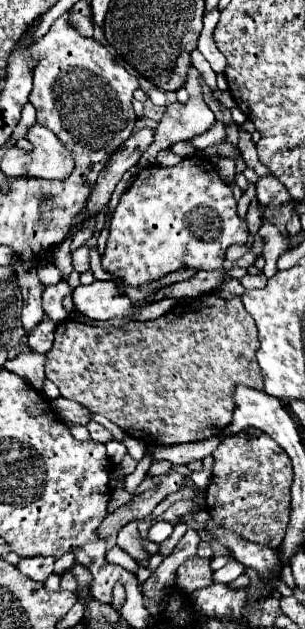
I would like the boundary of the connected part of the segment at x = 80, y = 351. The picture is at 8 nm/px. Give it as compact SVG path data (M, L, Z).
M207 293L197 299L179 301L179 305L157 321L131 321L121 327L91 327L67 319L57 325L53 349L47 353L45 373L65 399L73 399L93 413L99 413L119 425L127 435L147 447L167 447L177 443L203 441L231 423L233 387L249 385L263 389L261 369L255 359L259 333L253 317L243 307L241 297L223 299Z

